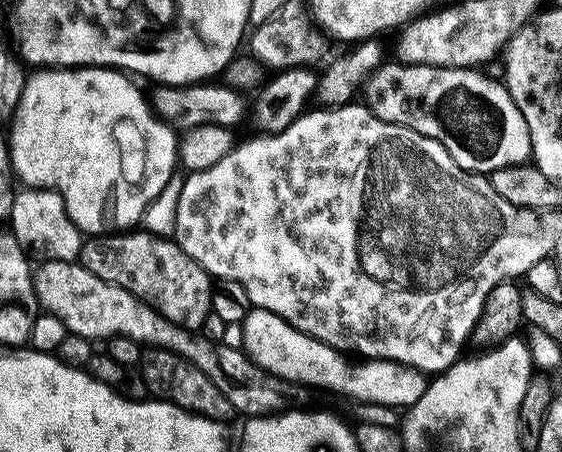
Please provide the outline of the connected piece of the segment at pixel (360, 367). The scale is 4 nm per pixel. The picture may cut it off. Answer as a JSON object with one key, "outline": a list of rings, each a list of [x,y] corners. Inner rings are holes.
{"outline":[[[253,307],[247,313],[247,317],[241,325],[240,346],[248,355],[255,366],[259,366],[268,375],[274,375],[287,382],[301,383],[312,389],[323,387],[327,391],[334,391],[337,395],[346,395],[346,400],[357,400],[363,403],[378,403],[398,409],[408,409],[423,397],[423,393],[429,387],[429,379],[426,372],[420,371],[418,367],[410,367],[408,363],[396,363],[394,359],[366,359],[362,358],[361,363],[352,363],[350,356],[344,351],[337,351],[331,345],[295,329],[283,317],[271,313],[262,307]]]}

